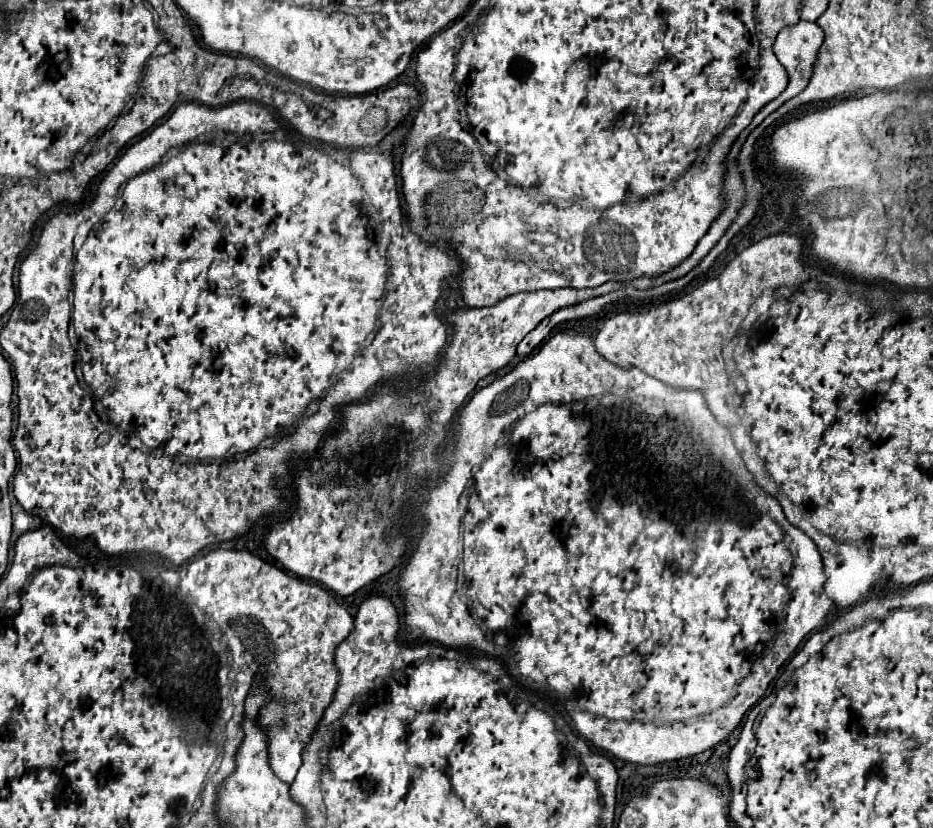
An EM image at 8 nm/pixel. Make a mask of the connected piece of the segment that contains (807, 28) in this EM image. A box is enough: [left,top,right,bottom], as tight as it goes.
[726,20,824,166]

